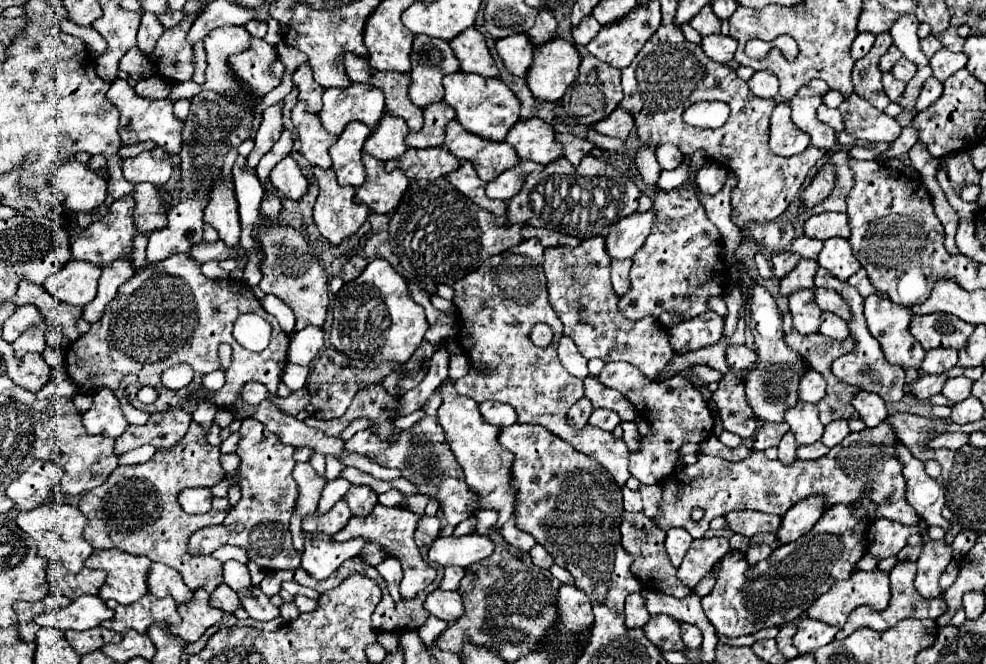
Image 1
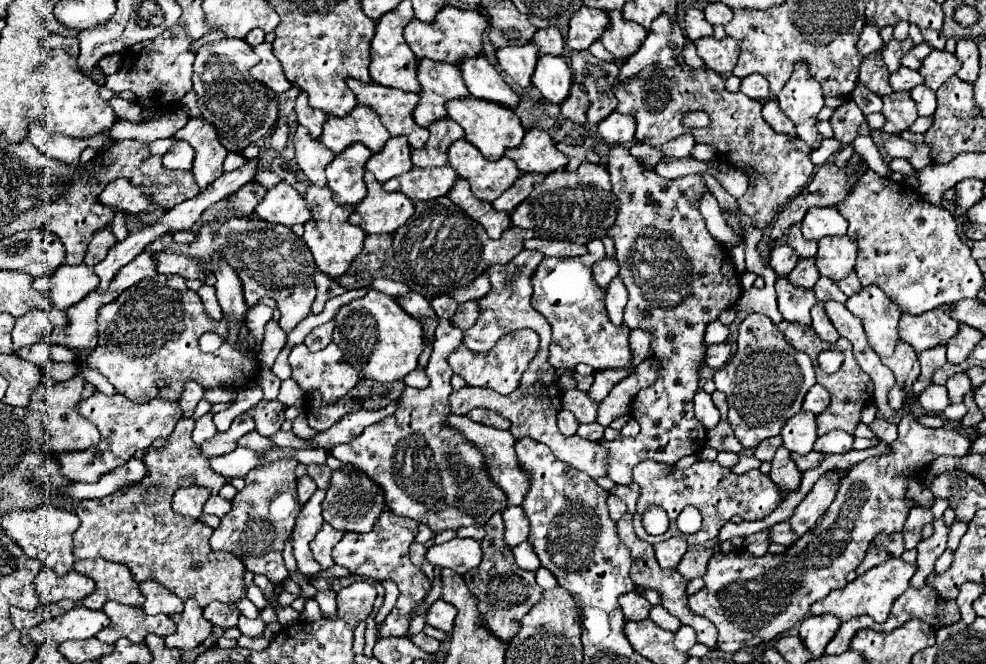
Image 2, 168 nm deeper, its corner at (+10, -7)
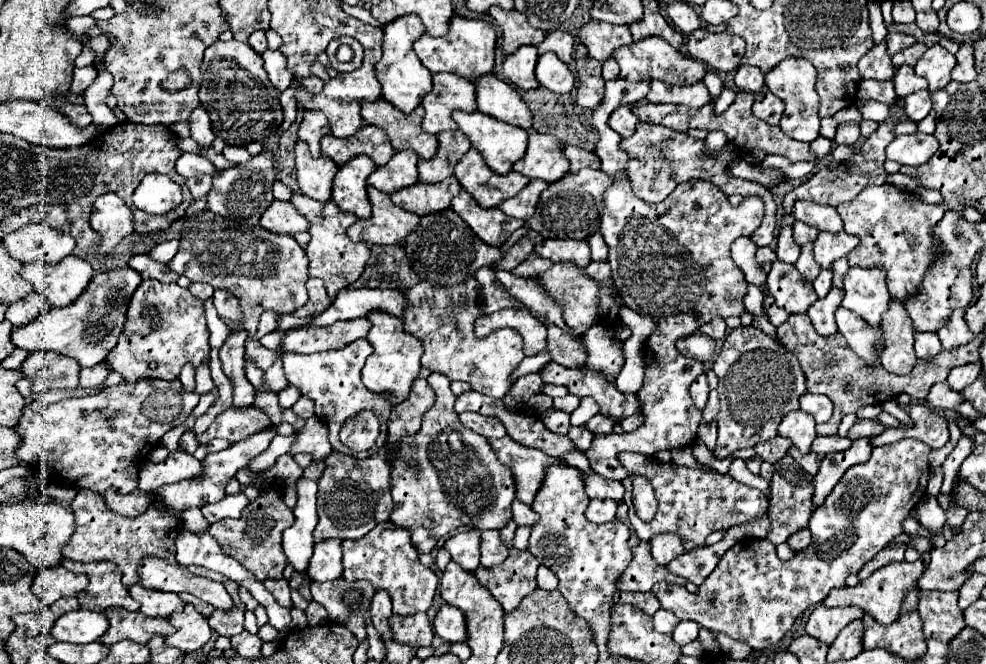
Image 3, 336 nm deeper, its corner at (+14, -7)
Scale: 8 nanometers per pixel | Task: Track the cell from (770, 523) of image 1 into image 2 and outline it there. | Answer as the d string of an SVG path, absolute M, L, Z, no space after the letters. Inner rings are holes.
M782 521L782 523L772 525L772 543L780 543L780 545L786 545L788 547L794 541L798 541L798 537L792 531L792 527L790 527L788 521Z

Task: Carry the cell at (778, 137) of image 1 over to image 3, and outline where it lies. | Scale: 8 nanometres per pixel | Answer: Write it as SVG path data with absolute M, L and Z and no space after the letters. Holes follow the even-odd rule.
M760 91L754 95L752 113L754 113L754 117L766 121L768 125L778 125L780 117L784 113L784 103L770 91Z

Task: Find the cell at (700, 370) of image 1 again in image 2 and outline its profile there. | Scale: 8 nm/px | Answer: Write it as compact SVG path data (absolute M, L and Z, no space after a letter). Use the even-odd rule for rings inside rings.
M748 315L738 325L736 343L738 349L730 365L714 373L714 383L718 391L726 393L728 423L734 437L742 443L742 449L754 449L760 441L778 435L784 421L802 409L804 395L816 383L816 375L810 357L792 349L766 315Z

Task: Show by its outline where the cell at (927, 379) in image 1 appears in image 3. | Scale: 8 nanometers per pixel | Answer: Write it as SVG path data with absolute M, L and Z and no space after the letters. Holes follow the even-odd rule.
M946 381L932 385L932 389L928 391L928 397L926 397L926 403L938 411L950 411L952 407L956 407L962 401L964 401L964 397L960 393L952 391Z

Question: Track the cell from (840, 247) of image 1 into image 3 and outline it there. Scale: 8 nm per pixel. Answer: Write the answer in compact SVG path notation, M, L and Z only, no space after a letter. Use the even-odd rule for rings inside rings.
M822 231L814 241L814 259L822 269L830 269L836 259L846 257L858 243L860 241L856 235L848 235L844 231L840 233Z

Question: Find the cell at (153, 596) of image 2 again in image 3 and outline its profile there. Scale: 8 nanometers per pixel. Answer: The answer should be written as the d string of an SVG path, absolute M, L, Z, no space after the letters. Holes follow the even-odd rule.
M140 583L130 587L130 595L140 603L140 611L148 617L170 617L170 613L180 613L184 609L184 601L176 593L144 589Z

